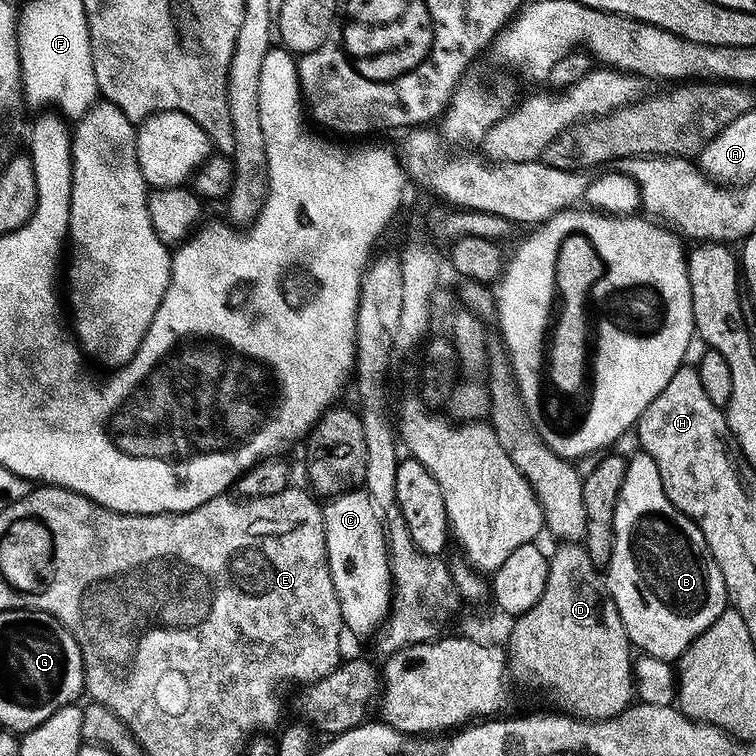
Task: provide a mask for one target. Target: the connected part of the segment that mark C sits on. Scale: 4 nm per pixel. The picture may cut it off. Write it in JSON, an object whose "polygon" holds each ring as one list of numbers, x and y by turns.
{"polygon":[[363,490,333,496,323,509,330,578,338,594,344,627,356,636,371,637,383,625,392,602,392,571,388,568,382,517]]}

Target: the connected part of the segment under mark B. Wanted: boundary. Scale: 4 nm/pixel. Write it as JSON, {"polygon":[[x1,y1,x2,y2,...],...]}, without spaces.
{"polygon":[[643,450,637,451,637,456,629,455,627,457,625,477,622,479,621,492,618,494,613,522,613,556,606,567,606,591,611,596,614,606,618,606,618,614,622,614,622,626,626,626,628,643,643,655,669,662,679,661,680,655,690,646,690,642,694,642,694,638,698,638,698,634,707,630,714,622,714,618,718,618,718,614,724,612,728,604,728,591,724,585,722,570,718,570,718,562,714,562,714,558,706,546,706,538,702,538,702,530,698,530,696,523,682,510,678,510,674,506,674,502,670,502,670,498,666,498,666,490,662,490,662,474,658,474,658,466,654,466,654,458,650,458,650,454,646,454]]}

